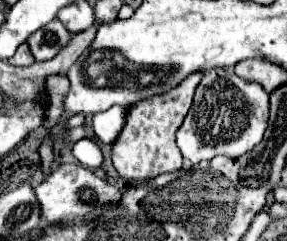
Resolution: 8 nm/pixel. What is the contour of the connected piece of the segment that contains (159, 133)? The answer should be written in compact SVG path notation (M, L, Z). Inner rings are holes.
M192 74L190 78L186 78L186 82L182 82L182 86L170 90L170 94L160 94L128 108L126 126L112 148L112 162L122 178L146 182L160 176L162 172L176 172L182 168L182 154L176 144L176 130L190 110L192 96L200 78L202 74Z

